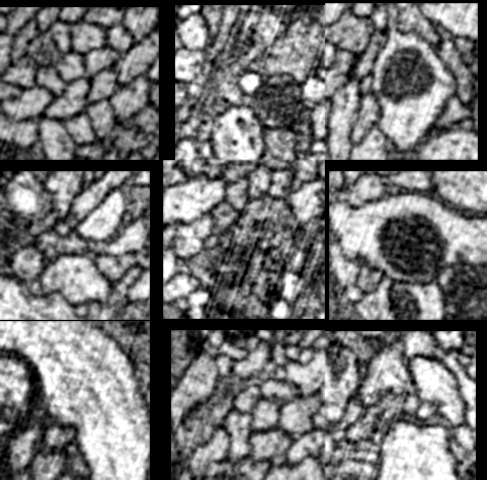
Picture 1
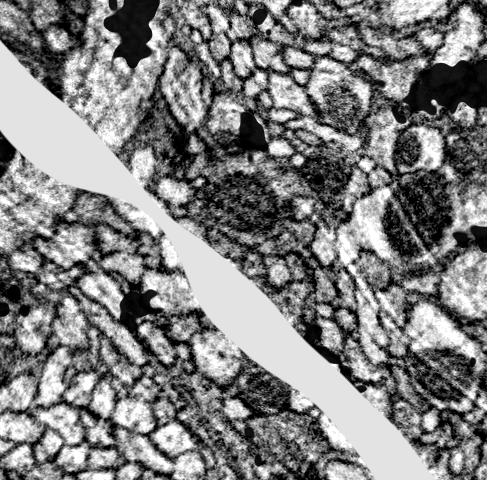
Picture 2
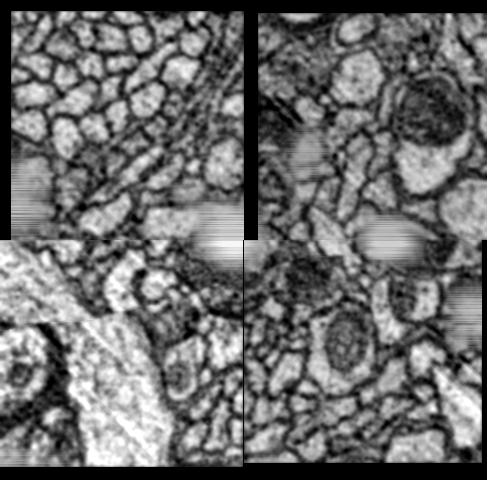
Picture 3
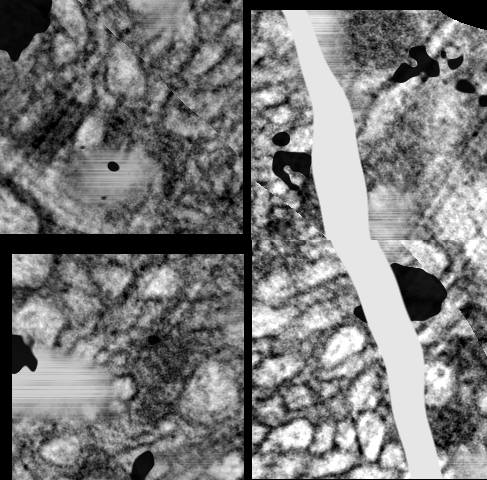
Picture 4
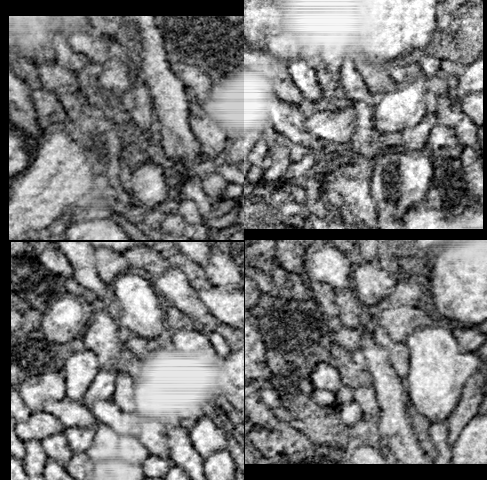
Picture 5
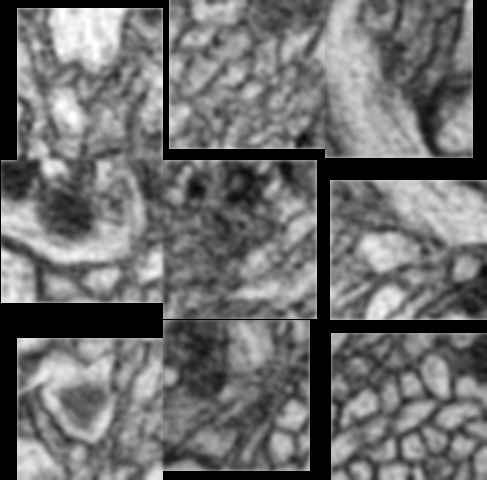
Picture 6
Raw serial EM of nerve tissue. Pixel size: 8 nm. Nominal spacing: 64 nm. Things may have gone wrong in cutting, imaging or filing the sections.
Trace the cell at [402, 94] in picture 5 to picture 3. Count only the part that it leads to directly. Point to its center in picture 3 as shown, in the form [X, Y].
[474, 420]

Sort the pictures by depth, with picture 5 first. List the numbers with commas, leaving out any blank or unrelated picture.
5, 4, 6, 1, 2, 3

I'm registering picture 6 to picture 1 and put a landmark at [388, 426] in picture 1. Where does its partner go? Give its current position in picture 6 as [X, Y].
[109, 60]

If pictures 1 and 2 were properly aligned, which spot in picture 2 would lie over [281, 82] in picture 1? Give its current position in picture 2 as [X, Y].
[273, 412]

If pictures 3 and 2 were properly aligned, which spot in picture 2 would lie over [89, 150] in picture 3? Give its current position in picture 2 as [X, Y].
[79, 360]

